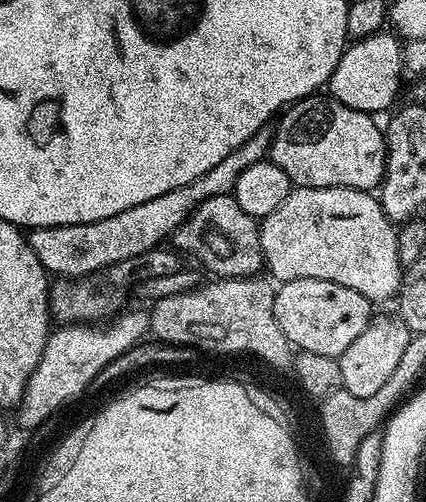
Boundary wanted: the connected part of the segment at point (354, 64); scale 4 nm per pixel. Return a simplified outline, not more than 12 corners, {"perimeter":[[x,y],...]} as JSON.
{"perimeter":[[400,37],[348,43],[329,96],[372,114],[392,107],[405,76]]}

